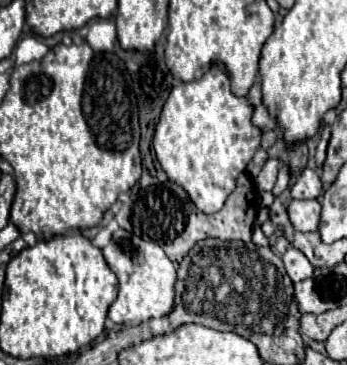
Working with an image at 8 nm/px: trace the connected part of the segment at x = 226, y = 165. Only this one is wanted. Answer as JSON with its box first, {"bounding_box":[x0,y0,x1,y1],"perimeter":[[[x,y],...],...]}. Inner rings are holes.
{"bounding_box":[153,65,261,213],"perimeter":[[[213,65],[201,79],[179,83],[177,87],[173,87],[163,105],[153,137],[153,149],[157,153],[157,161],[165,169],[167,177],[177,185],[181,185],[189,193],[197,209],[201,209],[203,213],[217,213],[225,205],[227,197],[235,189],[239,173],[247,169],[255,151],[261,147],[261,129],[255,127],[251,121],[253,111],[255,109],[247,97],[237,97],[231,93],[229,77],[217,65]]]}

